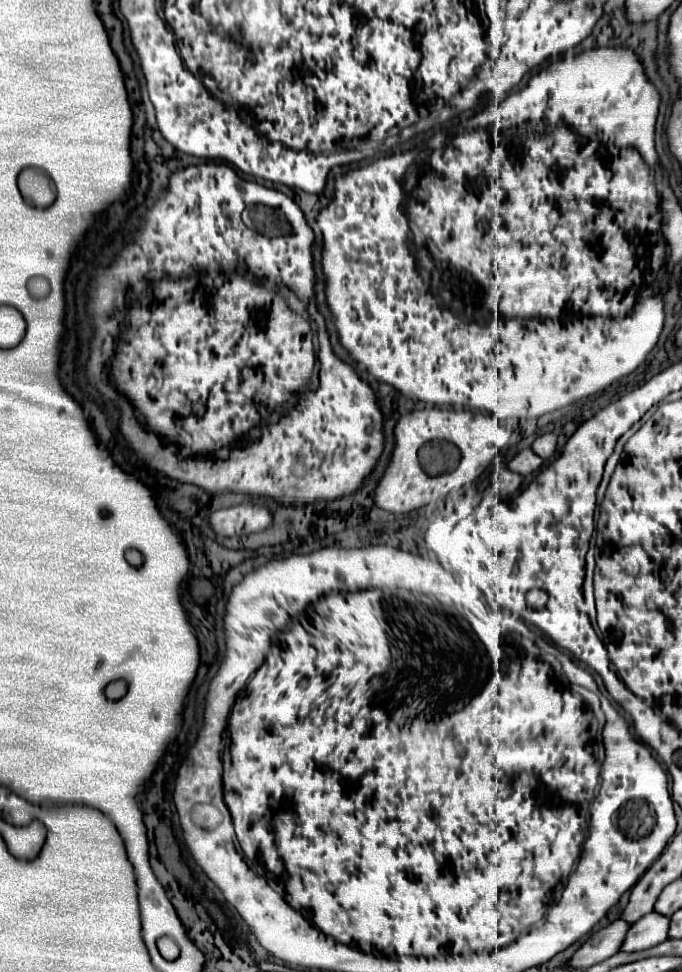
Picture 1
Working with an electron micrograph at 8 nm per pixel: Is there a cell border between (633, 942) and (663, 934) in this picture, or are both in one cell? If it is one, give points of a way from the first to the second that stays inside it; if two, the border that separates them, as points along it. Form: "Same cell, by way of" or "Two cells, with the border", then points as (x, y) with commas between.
Same cell, by way of (648, 936)

